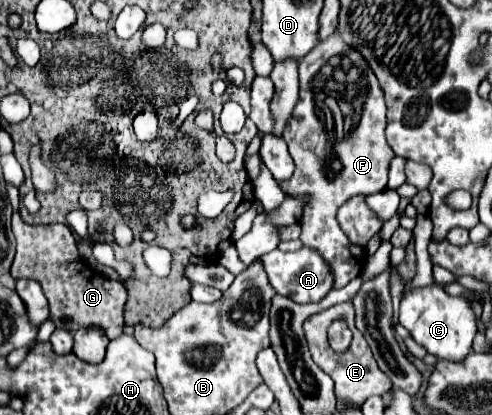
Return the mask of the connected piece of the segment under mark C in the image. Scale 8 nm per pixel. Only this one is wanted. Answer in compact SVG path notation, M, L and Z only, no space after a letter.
M440 285L414 289L412 293L404 295L400 303L400 325L408 329L410 337L430 355L454 363L464 361L476 335L476 319L470 303L464 297L448 295Z

